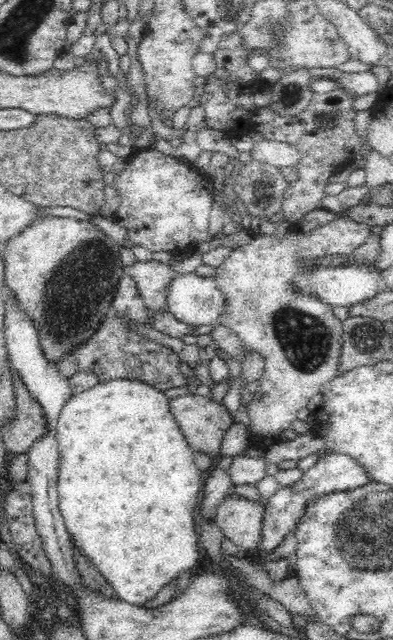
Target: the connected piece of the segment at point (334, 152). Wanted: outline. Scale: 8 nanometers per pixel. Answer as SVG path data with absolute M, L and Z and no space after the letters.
M339 87L325 93L314 93L309 108L295 116L279 116L268 107L257 107L252 112L253 130L267 140L286 142L303 154L296 164L296 181L290 182L283 193L280 217L286 222L296 225L307 213L321 209L321 198L332 176L353 167L357 156L369 157L371 146L357 135L355 129L357 111L353 109L353 102L355 96Z

